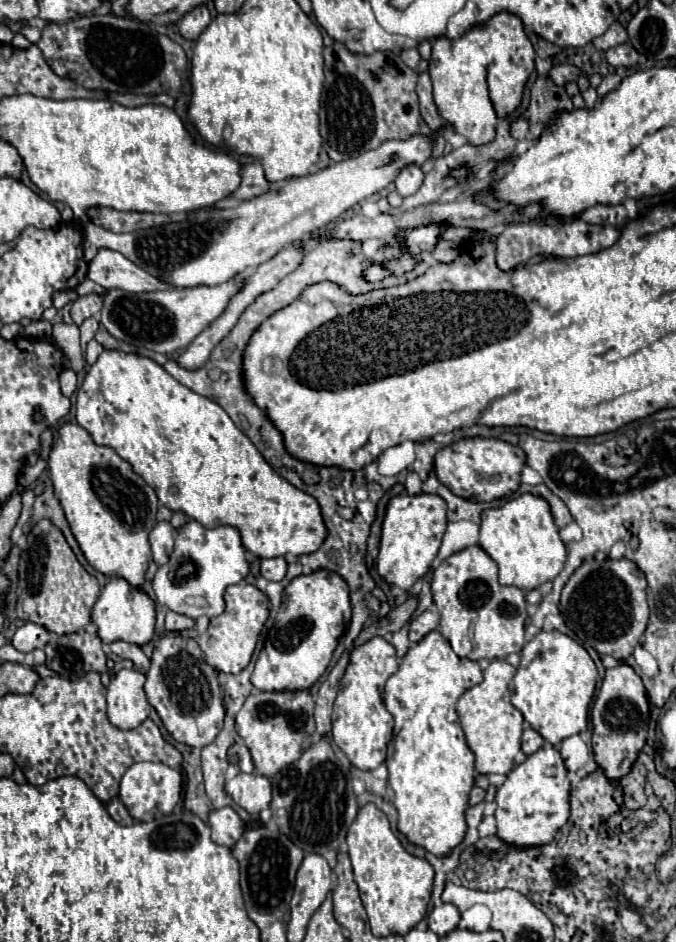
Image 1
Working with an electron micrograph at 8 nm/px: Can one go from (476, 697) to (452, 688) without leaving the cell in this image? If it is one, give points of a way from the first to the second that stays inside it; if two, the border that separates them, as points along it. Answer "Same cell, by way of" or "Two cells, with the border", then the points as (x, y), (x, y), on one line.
Two cells, with the border (466, 736), (456, 713), (456, 703), (458, 703), (460, 697), (468, 689), (479, 685), (483, 681), (483, 672)

